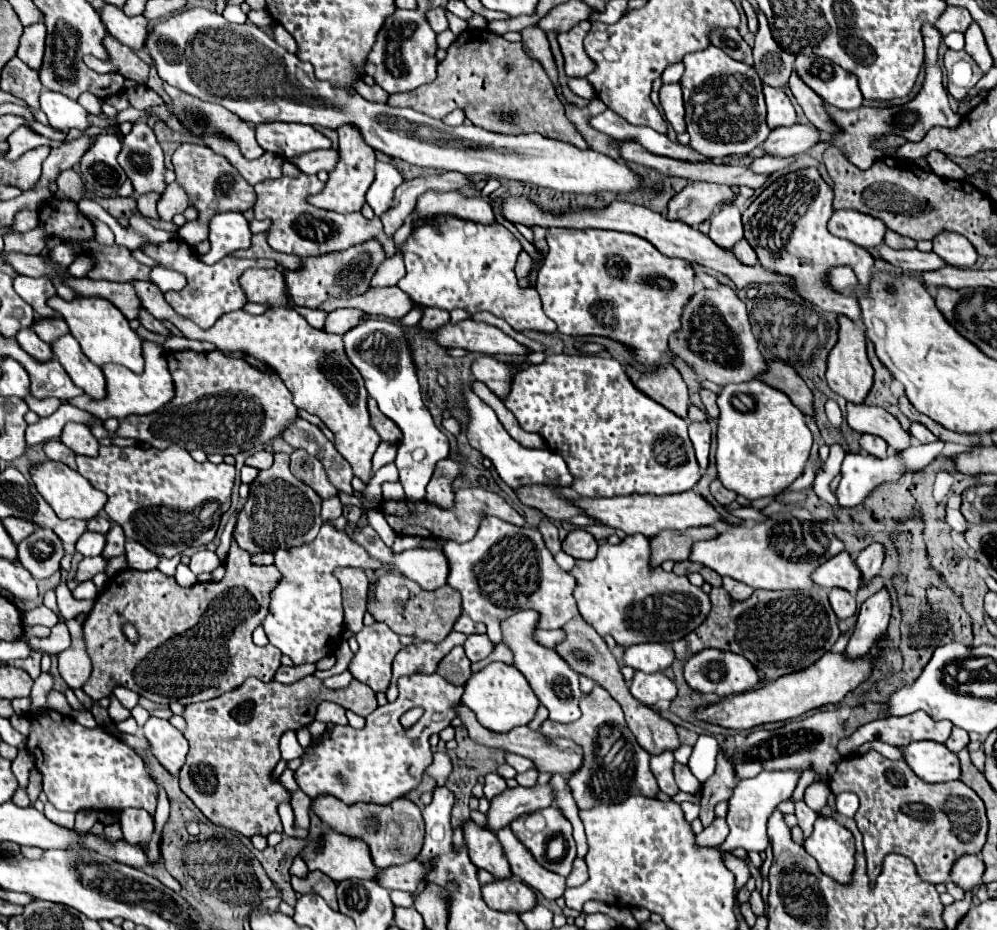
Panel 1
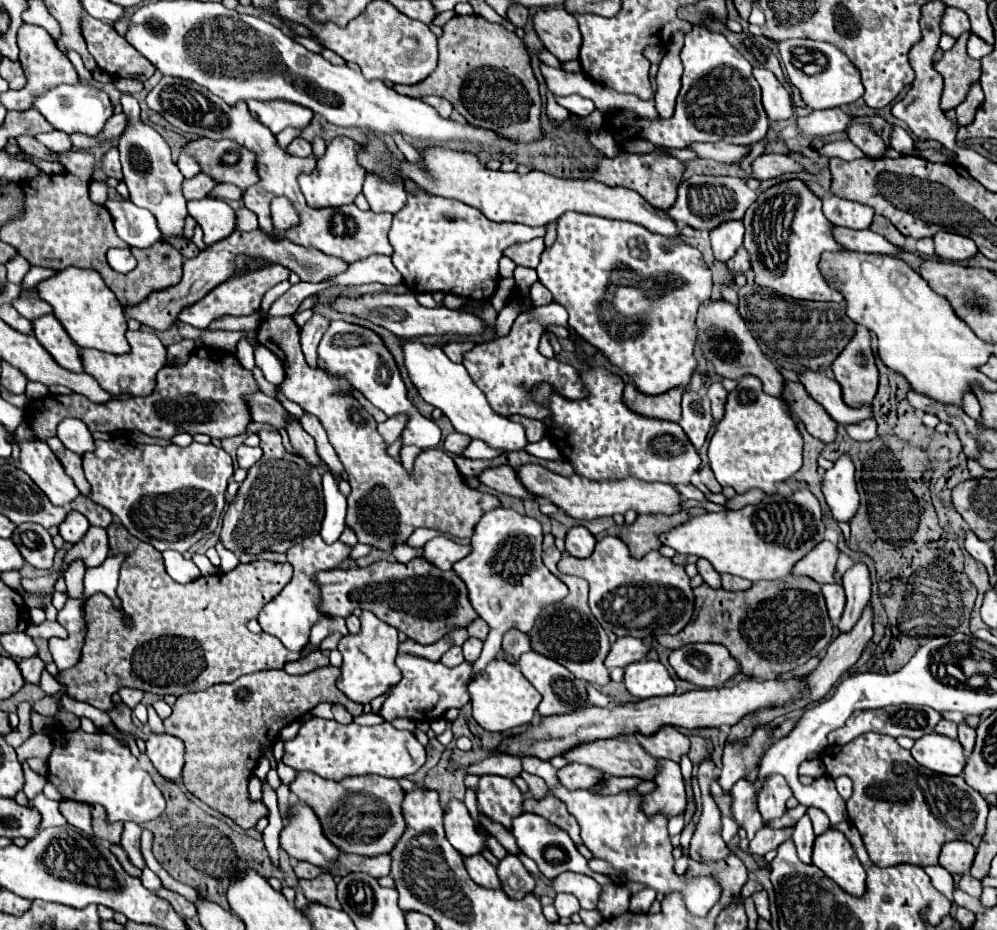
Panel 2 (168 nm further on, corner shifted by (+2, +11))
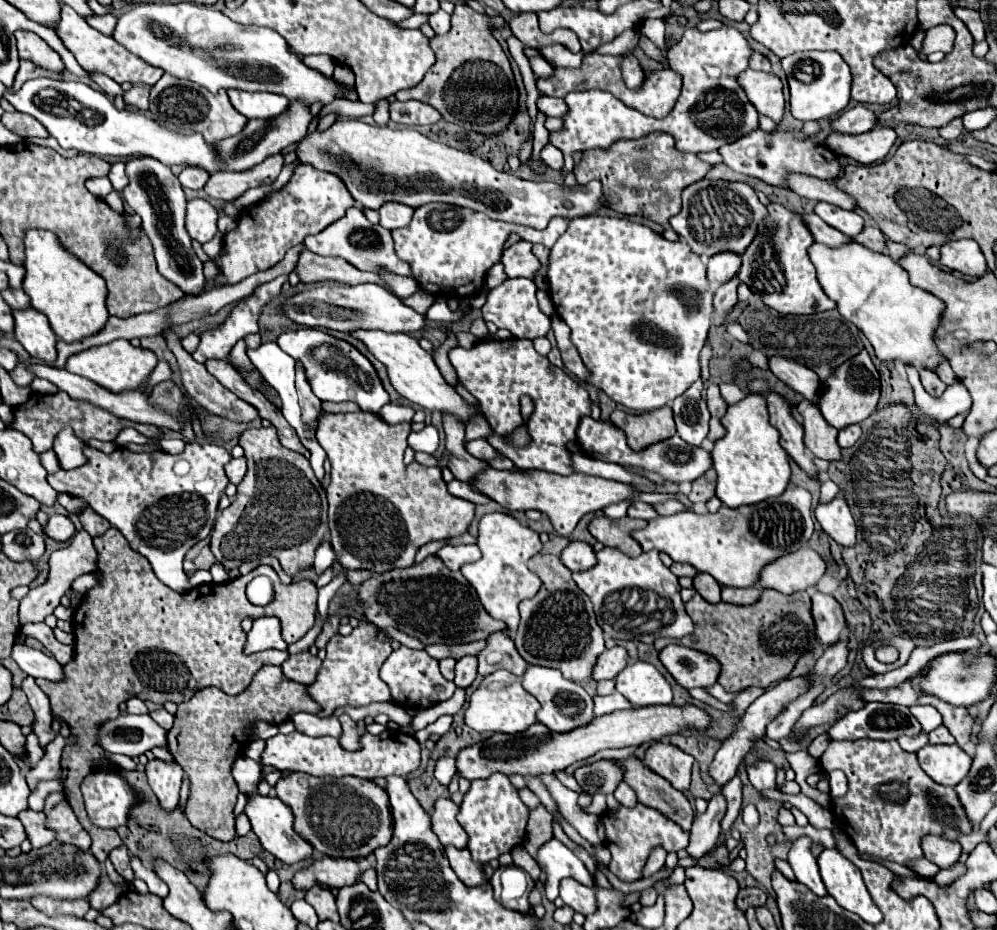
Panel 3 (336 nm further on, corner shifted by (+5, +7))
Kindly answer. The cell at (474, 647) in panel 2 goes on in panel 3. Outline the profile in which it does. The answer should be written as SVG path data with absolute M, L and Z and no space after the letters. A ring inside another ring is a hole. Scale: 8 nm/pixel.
M464 656L456 662L456 678L454 678L454 684L458 688L468 688L474 678L476 678L476 664L478 660L474 656Z

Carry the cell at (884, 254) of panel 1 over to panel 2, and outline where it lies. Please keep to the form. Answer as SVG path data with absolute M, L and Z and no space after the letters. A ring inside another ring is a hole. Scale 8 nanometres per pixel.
M837 226L833 234L837 234L839 244L843 244L847 250L853 250L853 252L873 252L873 254L879 252L889 256L903 252L903 248L893 246L887 238L883 238L881 234L873 230L851 230L851 228Z

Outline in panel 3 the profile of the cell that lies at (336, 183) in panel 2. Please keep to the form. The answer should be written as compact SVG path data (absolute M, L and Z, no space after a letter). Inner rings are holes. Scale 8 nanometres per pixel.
M296 166L288 184L274 192L268 202L256 202L238 214L238 226L224 234L222 252L214 262L224 274L226 284L236 284L258 270L268 270L278 264L292 246L302 244L306 236L318 234L340 220L350 206L354 206L354 198L334 174L318 172L310 166Z

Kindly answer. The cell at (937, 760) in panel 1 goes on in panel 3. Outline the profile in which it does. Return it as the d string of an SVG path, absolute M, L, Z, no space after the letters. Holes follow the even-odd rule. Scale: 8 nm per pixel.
M928 744L918 750L918 760L922 770L942 786L956 786L972 764L972 758L958 744Z

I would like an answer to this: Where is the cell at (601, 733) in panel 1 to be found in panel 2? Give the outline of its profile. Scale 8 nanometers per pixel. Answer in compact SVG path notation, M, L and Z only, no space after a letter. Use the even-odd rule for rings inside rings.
M545 796L545 798L541 798L541 800L527 798L523 804L525 804L525 810L527 810L527 812L537 812L537 814L541 814L541 816L547 816L553 824L557 824L559 828L567 830L575 844L581 842L579 824L577 824L575 818L567 812L565 802L561 802L559 798L555 798L555 796Z

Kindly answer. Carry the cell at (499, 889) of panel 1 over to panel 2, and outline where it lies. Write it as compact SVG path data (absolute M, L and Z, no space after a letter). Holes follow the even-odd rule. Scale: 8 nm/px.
M481 854L477 856L469 856L465 858L465 866L469 876L483 888L491 888L491 890L501 890L501 880L497 876L497 868L491 866Z

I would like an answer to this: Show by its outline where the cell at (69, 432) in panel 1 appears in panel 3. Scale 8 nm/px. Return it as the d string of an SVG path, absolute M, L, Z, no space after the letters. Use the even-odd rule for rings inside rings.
M64 428L54 440L54 452L58 456L60 468L74 470L74 468L86 464L86 458L82 456L82 448L84 448L84 444L74 436L74 432L70 432L70 428Z

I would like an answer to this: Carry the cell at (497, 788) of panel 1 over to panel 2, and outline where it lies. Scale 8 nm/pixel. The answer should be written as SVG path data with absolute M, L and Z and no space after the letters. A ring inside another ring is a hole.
M481 776L477 786L477 802L483 814L501 822L505 828L511 828L511 818L517 816L517 812L523 812L523 794L511 778L503 776Z

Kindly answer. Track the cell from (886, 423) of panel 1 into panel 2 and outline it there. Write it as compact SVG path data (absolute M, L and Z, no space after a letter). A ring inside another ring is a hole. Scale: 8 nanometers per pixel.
M807 370L801 374L801 384L829 412L829 416L839 424L857 424L867 418L873 418L871 404L863 404L859 408L847 406L843 400L843 394L841 394L841 386L823 374L815 374L815 372Z

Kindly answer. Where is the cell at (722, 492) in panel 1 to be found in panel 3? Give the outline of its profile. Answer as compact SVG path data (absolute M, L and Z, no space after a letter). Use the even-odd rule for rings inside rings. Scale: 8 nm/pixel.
M710 468L706 470L700 478L696 478L692 482L692 490L688 494L690 502L708 502L714 496L714 488L716 488L716 470Z

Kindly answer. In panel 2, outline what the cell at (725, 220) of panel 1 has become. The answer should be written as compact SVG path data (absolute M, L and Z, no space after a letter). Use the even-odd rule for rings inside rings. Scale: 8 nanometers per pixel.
M727 220L711 230L711 246L717 260L727 262L739 246L743 246L743 222L741 220Z

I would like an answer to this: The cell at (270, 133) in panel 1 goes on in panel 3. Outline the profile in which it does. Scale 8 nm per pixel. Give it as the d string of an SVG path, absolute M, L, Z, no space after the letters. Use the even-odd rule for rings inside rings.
M228 90L230 104L246 118L270 118L286 110L286 96L272 92L248 92L248 90Z

